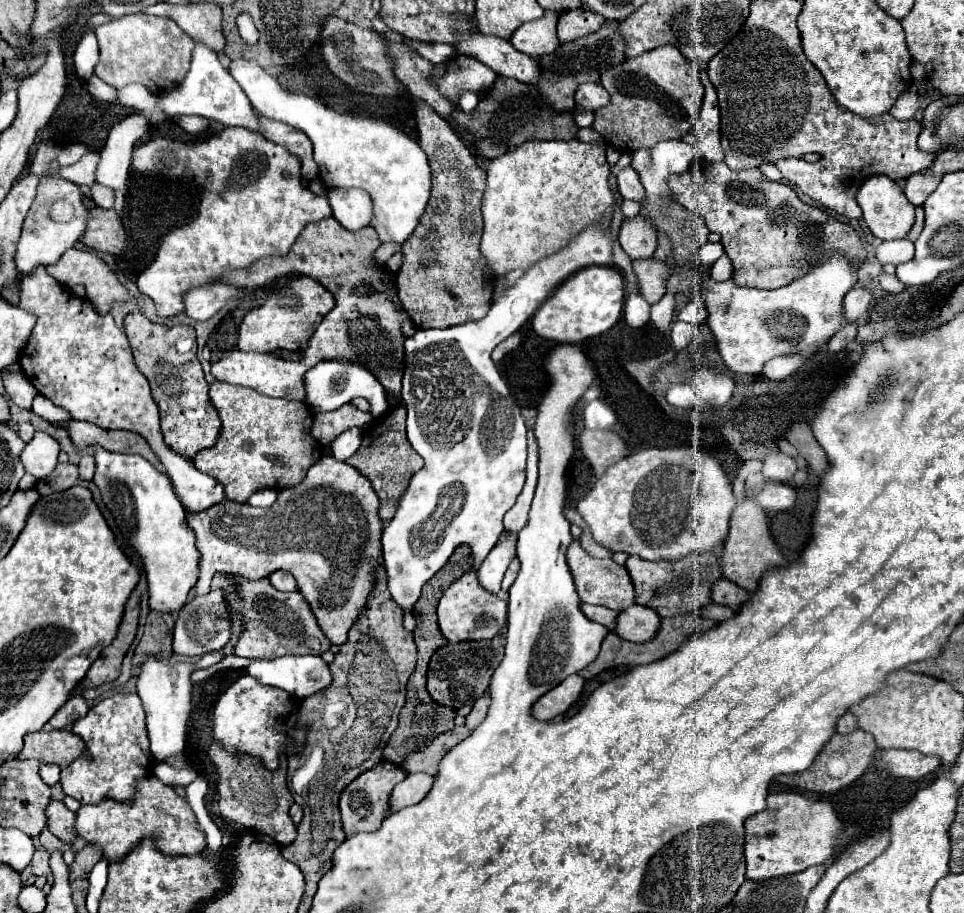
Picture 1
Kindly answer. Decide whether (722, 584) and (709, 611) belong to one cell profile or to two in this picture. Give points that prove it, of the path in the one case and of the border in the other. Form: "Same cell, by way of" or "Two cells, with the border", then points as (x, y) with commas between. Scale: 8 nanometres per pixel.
Two cells, with the border (712, 602), (729, 606), (733, 611)

